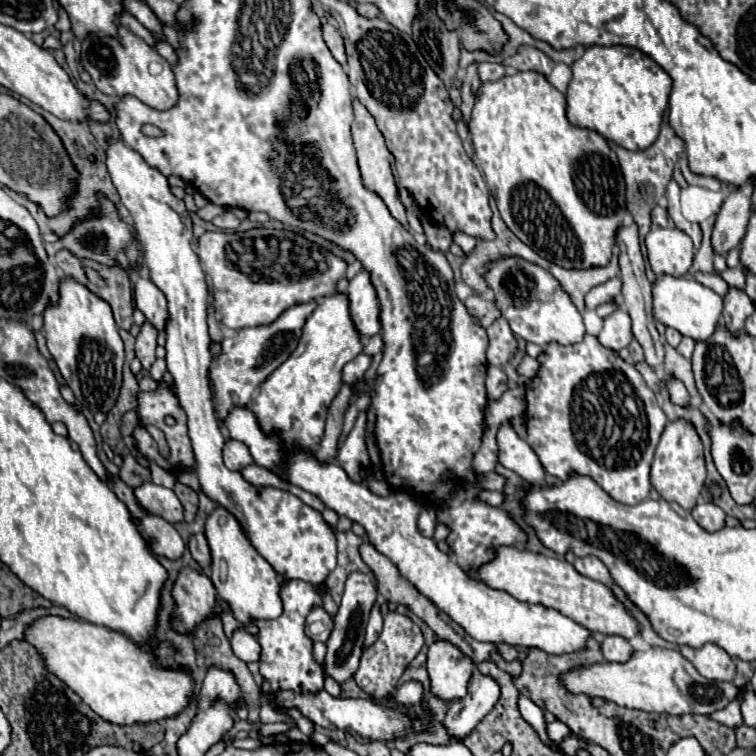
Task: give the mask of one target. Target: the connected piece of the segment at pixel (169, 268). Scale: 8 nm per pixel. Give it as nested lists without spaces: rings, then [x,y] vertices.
[[[110,140],[106,164],[122,204],[130,210],[136,222],[136,240],[142,246],[150,280],[162,290],[168,302],[168,326],[164,326],[166,364],[172,374],[180,406],[188,414],[188,436],[196,454],[196,474],[202,492],[210,500],[224,506],[240,522],[252,546],[282,578],[296,578],[314,586],[322,586],[328,574],[336,568],[336,536],[334,530],[324,522],[322,514],[286,490],[272,486],[252,486],[240,472],[230,472],[222,462],[224,436],[214,414],[208,380],[208,370],[212,364],[212,352],[208,350],[212,340],[206,326],[208,286],[200,260],[190,246],[192,222],[184,200],[170,192],[164,174],[148,166],[138,152],[120,140]]]

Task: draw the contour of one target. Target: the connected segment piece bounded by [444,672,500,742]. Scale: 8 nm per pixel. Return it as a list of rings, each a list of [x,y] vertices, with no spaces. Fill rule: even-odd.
[[[474,672],[468,682],[468,694],[448,704],[444,726],[450,740],[462,742],[476,724],[494,708],[500,698],[500,688],[490,676]]]

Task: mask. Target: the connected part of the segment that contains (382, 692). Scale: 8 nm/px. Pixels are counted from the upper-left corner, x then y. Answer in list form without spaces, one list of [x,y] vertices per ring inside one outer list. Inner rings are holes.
[[[388,612],[384,616],[384,630],[380,632],[378,640],[372,646],[364,648],[364,654],[362,654],[362,660],[360,660],[360,668],[354,674],[356,684],[368,696],[386,698],[398,686],[398,680],[400,680],[402,672],[406,670],[408,662],[412,662],[416,658],[416,654],[420,652],[422,646],[424,646],[424,638],[422,638],[420,628],[408,616],[398,614],[398,612]],[[406,632],[410,632],[410,640],[408,640]]]

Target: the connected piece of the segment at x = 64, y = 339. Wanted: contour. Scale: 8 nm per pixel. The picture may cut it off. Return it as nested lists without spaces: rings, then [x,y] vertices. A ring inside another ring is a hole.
[[[64,276],[58,284],[58,300],[50,302],[42,316],[48,350],[78,404],[90,408],[90,412],[108,412],[118,398],[124,366],[124,346],[108,302],[74,278]]]

